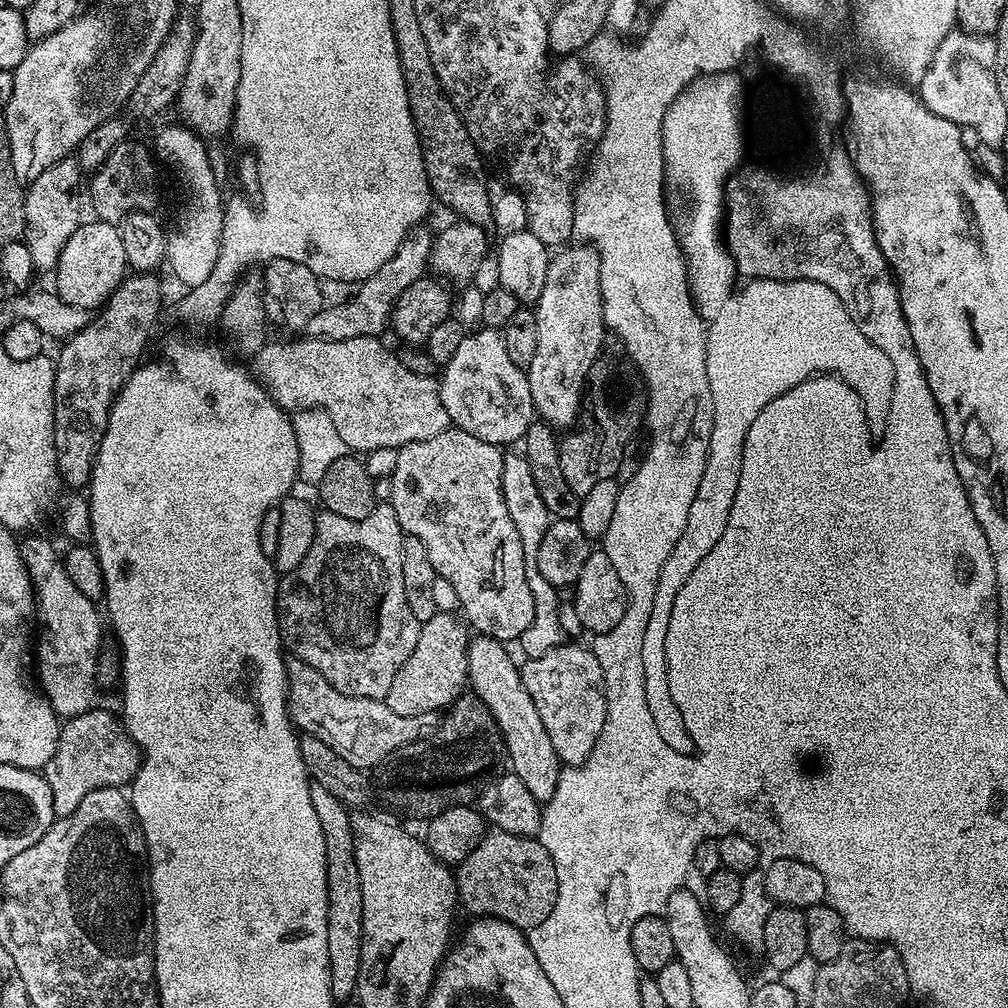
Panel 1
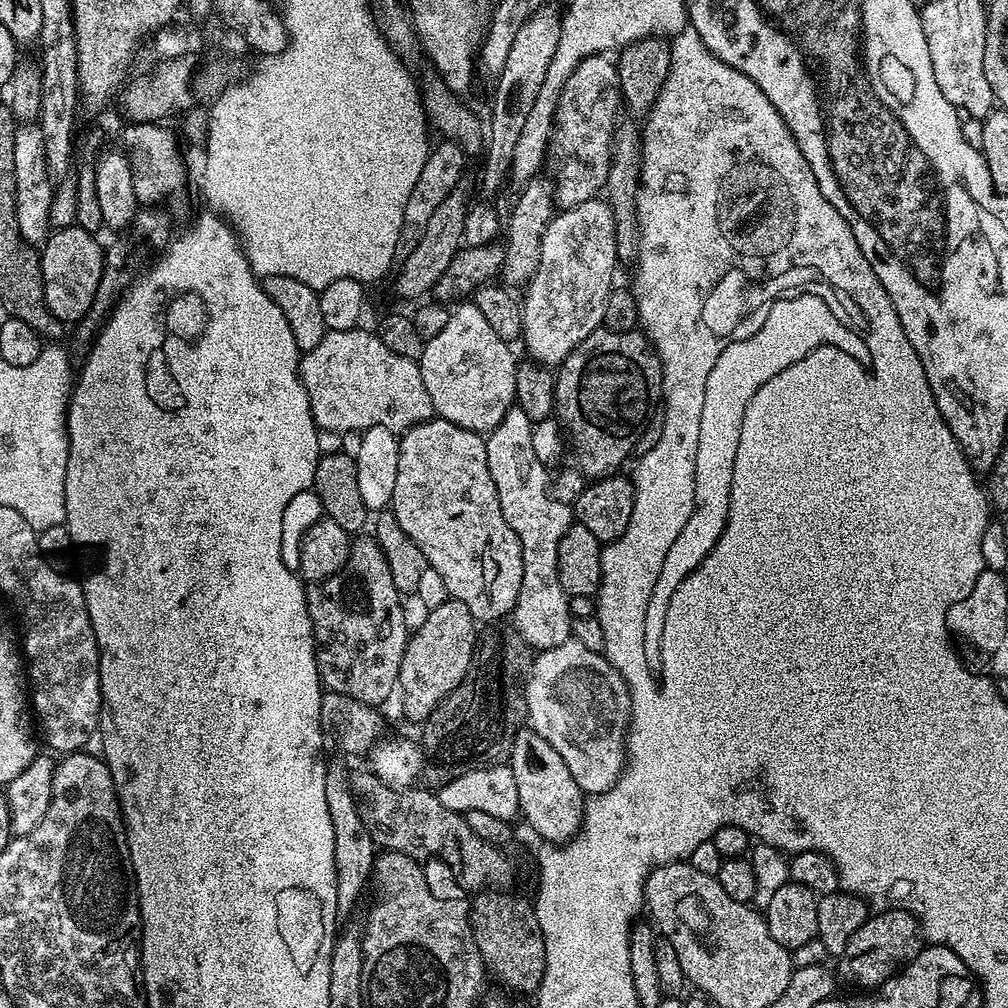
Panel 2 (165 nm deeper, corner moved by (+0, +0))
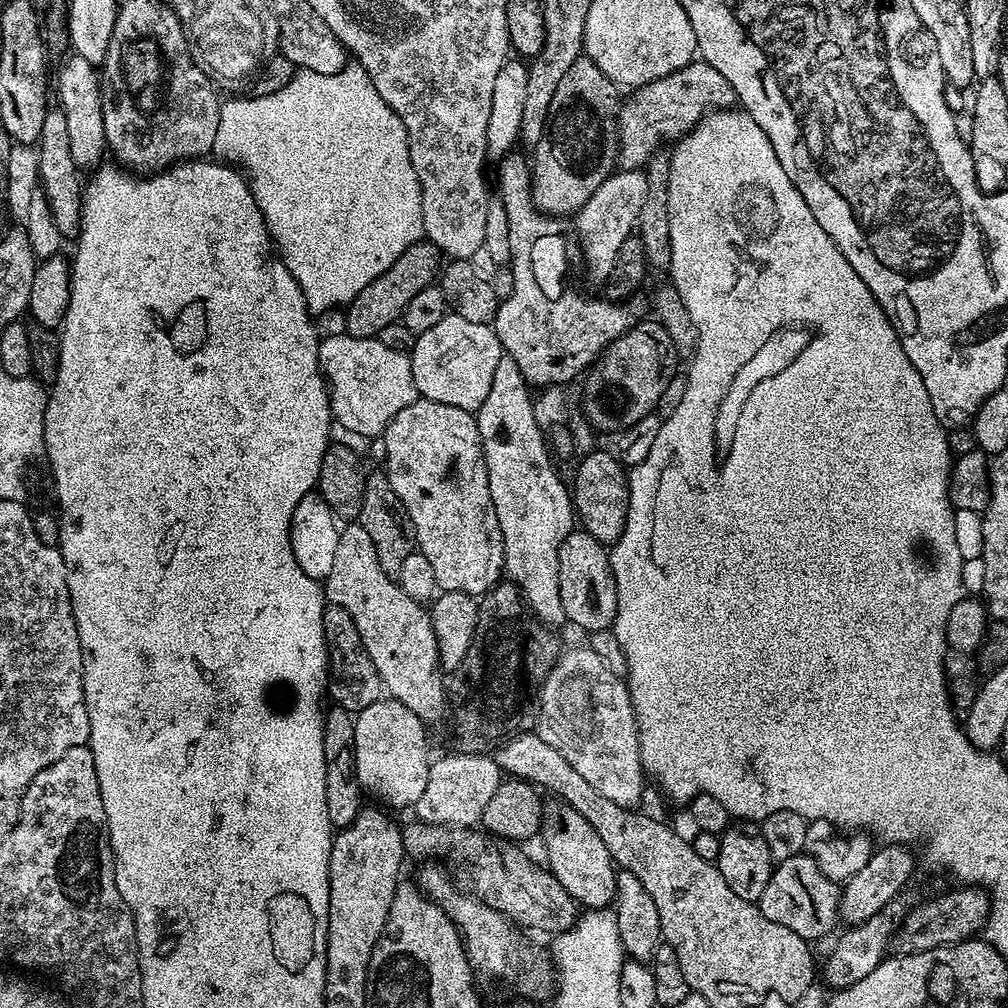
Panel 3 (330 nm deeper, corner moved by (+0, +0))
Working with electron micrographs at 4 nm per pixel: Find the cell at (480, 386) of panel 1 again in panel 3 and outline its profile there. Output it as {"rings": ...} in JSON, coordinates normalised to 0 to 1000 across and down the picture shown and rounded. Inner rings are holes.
{"rings":[[[451,312],[438,315],[427,327],[413,334],[407,356],[413,388],[422,397],[442,399],[442,403],[454,403],[454,407],[471,410],[486,391],[486,379],[490,379],[490,366],[498,352],[492,327],[488,321],[466,319]]]}

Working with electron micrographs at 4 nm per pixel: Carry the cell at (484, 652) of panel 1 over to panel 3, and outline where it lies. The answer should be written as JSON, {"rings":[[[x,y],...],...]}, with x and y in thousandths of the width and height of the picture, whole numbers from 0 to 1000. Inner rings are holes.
{"rings":[[[552,796],[549,802],[547,799],[546,804],[541,805],[534,829],[540,832],[544,864],[554,871],[554,875],[558,875],[562,887],[565,887],[576,902],[603,901],[610,894],[613,862],[607,856],[605,843],[601,843],[601,835],[597,835],[593,823],[589,823],[589,819],[585,819],[573,804],[559,796]]]}

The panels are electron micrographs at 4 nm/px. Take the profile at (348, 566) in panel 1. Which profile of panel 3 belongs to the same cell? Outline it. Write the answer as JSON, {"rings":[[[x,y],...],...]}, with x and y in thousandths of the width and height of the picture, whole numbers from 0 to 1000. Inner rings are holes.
{"rings":[[[325,601],[321,604],[321,632],[325,634],[325,657],[327,674],[323,684],[330,699],[342,702],[354,708],[363,704],[368,697],[375,696],[379,691],[379,680],[375,665],[371,665],[371,657],[363,649],[357,636],[355,625],[351,621],[351,613],[343,609],[341,603]]]}

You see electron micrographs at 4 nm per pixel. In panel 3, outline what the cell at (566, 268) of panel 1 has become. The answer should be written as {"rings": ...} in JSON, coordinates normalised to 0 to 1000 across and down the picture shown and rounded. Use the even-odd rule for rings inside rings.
{"rings":[[[611,169],[585,192],[585,196],[570,211],[571,234],[575,237],[575,250],[587,278],[602,279],[609,268],[609,256],[613,256],[613,244],[632,229],[631,217],[641,196],[641,177],[635,169]]]}

